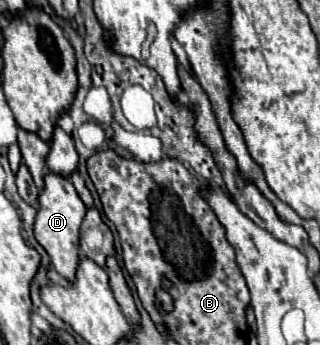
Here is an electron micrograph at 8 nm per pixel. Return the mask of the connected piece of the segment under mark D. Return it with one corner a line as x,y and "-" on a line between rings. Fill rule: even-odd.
48,172
44,176
44,188
38,194
38,212
34,222
34,236
38,244
48,252
52,266
68,280
74,280
76,264
80,258
80,244
78,244
78,230
86,214
86,206
76,194
70,178
64,178
60,174

